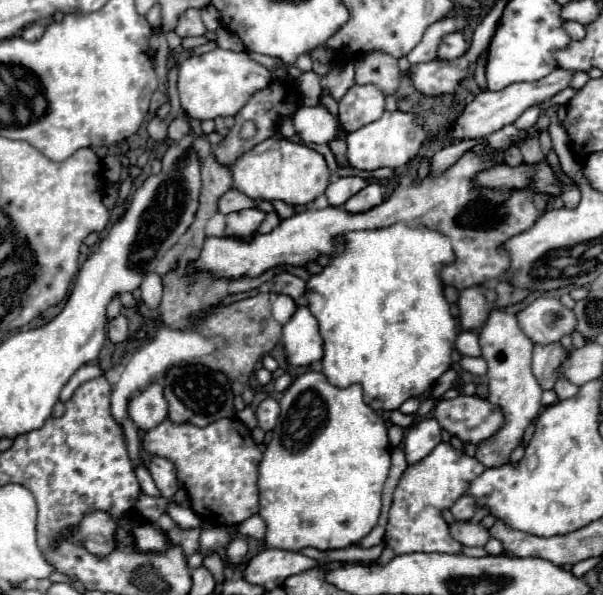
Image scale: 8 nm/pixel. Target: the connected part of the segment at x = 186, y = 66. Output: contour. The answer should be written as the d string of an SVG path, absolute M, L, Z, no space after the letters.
M219 47L202 54L192 56L180 62L178 68L178 94L182 110L188 118L196 120L214 120L218 116L236 116L254 92L260 92L272 82L272 74L249 57L247 51L234 52Z

